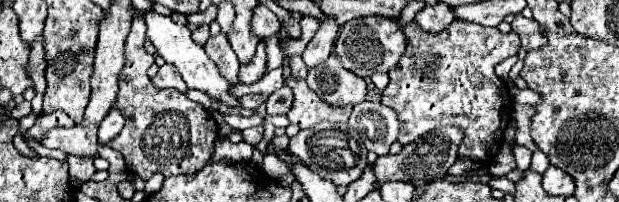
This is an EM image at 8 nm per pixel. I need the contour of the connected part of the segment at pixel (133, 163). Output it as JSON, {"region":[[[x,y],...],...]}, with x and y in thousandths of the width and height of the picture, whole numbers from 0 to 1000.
{"region":[[[215,94],[215,134],[202,213],[202,332],[192,371],[189,460],[189,530],[202,579],[202,629],[176,698],[176,728],[195,748],[205,847],[221,856],[231,896],[254,847],[267,876],[315,856],[331,827],[344,767],[344,579],[325,510],[305,500],[296,460],[283,441],[254,441],[244,411],[237,381],[244,272],[234,262],[231,213],[234,114],[228,94]]]}

